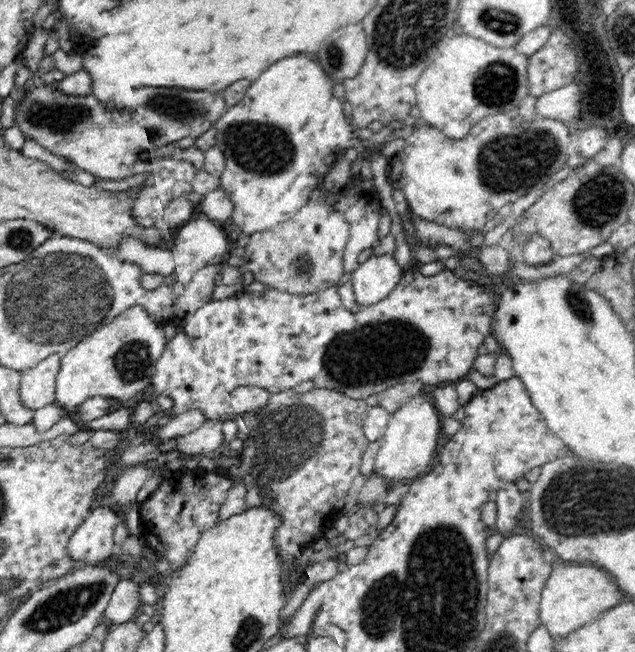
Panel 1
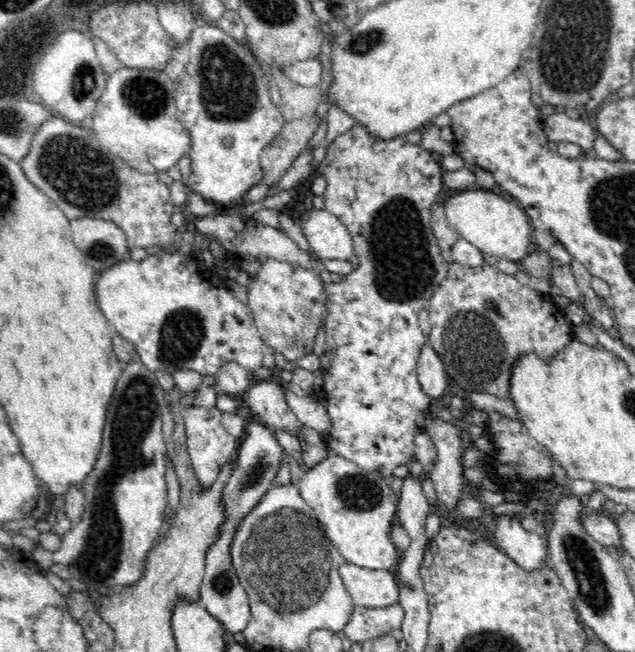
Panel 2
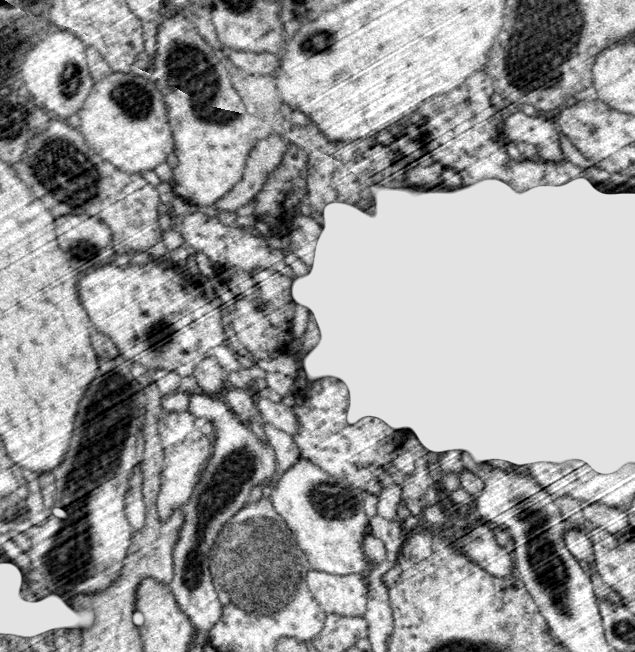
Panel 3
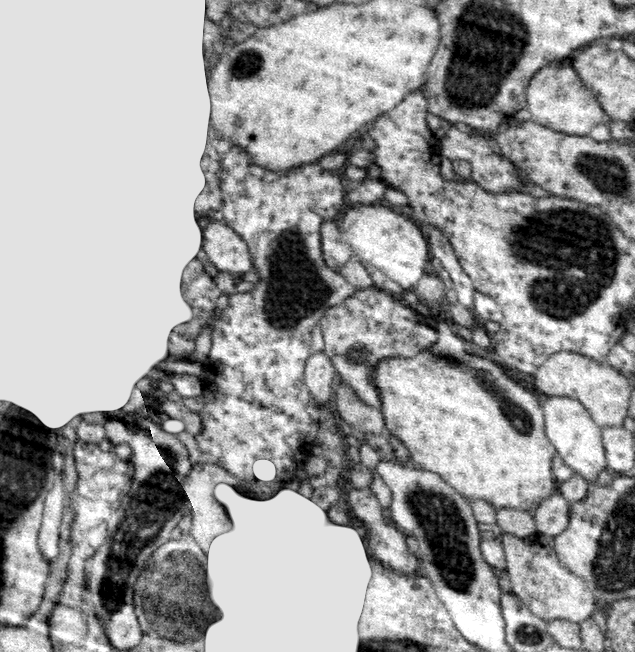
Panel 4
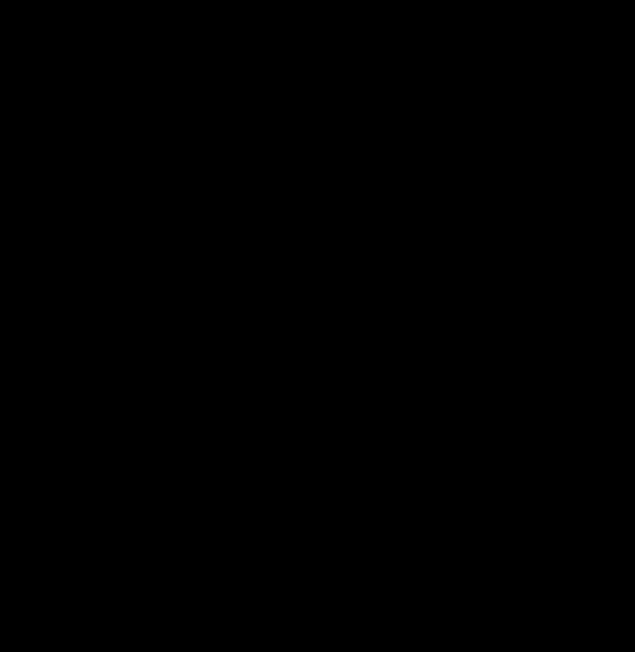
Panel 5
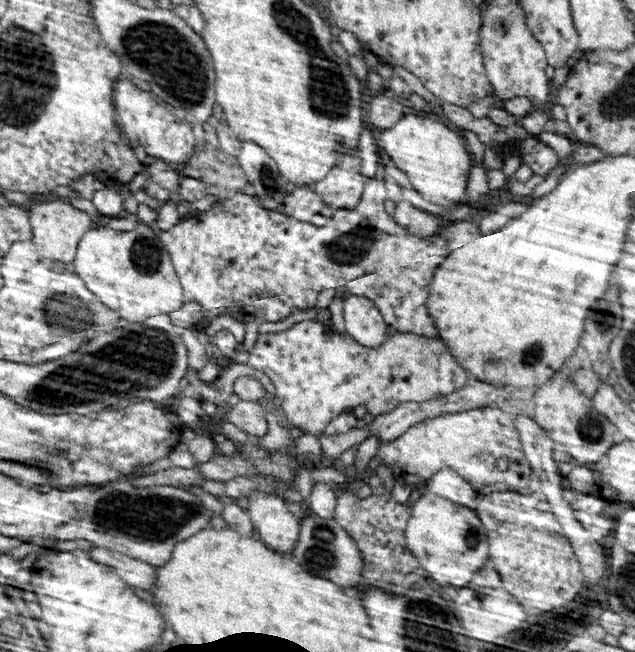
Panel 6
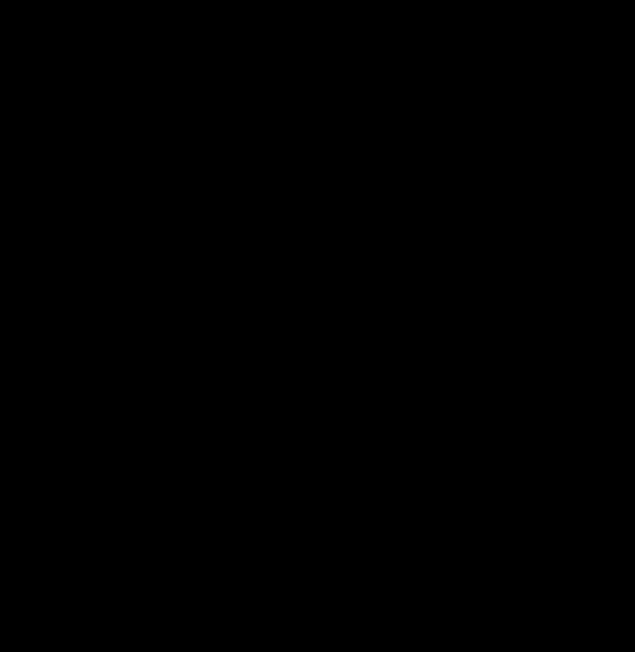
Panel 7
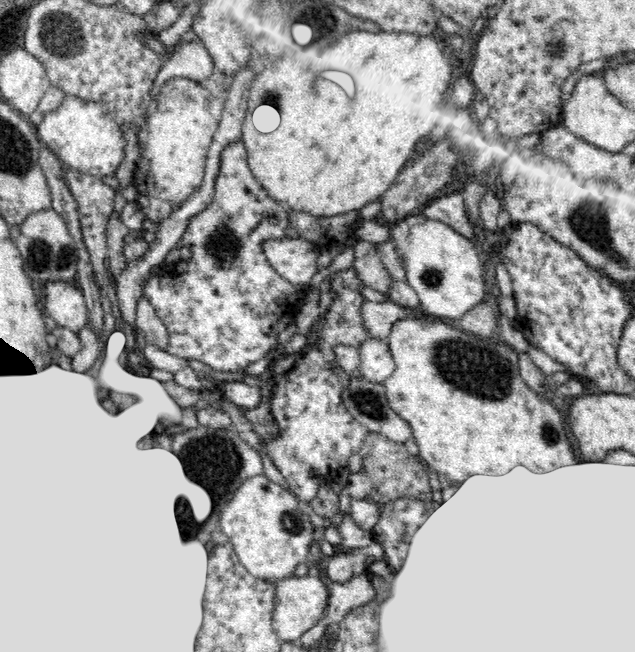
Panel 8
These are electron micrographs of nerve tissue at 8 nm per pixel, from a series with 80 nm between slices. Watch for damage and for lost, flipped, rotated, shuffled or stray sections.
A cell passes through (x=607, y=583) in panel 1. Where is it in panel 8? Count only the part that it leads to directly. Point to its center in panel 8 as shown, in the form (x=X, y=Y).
(x=593, y=113)

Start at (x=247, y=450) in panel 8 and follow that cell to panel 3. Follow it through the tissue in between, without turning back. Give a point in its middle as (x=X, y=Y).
(x=240, y=463)

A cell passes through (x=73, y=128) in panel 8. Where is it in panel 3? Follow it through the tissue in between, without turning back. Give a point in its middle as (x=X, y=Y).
(x=125, y=121)

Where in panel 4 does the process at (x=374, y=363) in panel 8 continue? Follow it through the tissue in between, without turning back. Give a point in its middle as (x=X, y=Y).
(x=320, y=376)

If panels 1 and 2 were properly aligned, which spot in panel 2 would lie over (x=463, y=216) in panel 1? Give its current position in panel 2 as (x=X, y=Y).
(x=279, y=146)

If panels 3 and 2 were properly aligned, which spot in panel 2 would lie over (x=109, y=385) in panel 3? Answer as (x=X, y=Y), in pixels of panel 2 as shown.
(x=126, y=381)

